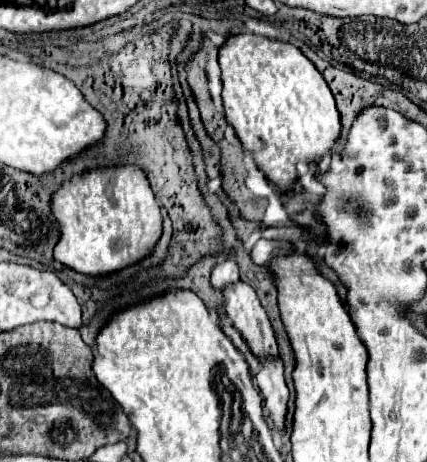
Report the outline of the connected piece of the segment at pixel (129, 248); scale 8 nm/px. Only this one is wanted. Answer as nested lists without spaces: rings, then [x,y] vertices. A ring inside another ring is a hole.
[[[139,165],[91,169],[71,177],[51,195],[51,213],[61,229],[53,257],[87,275],[111,273],[139,261],[161,237],[161,209]]]

